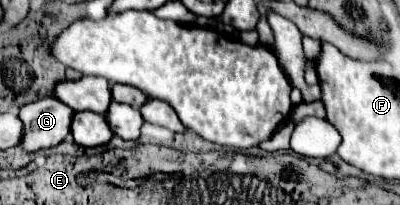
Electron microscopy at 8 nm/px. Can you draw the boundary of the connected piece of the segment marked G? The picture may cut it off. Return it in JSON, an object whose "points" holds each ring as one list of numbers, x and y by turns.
{"points":[[52,95,44,101,40,99,24,105,18,115,24,121,24,137,20,145,26,151,38,151,54,147,66,139,74,111]]}

